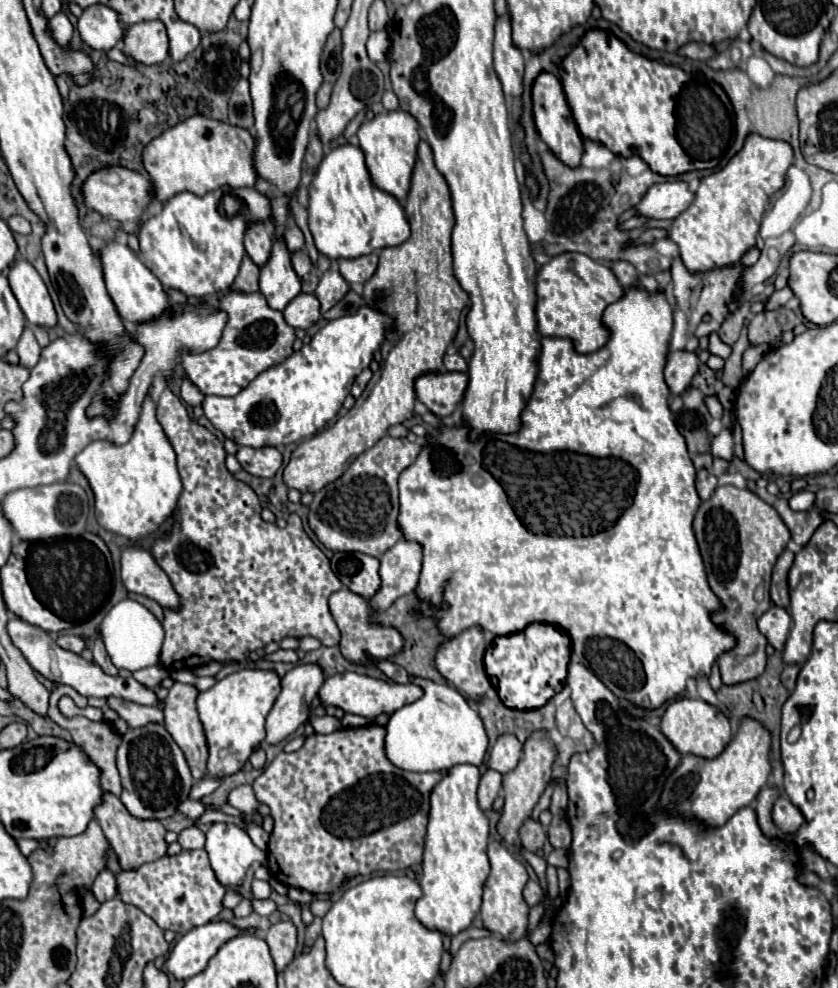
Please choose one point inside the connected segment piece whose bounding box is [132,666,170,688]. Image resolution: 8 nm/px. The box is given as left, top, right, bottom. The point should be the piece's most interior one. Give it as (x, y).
(152, 675)

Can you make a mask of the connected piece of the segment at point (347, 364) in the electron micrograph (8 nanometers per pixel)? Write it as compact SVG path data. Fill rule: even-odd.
M362 306L352 316L330 320L308 344L284 362L260 372L240 394L230 398L206 396L202 402L204 414L216 430L238 446L280 448L302 442L322 430L338 414L344 398L350 394L354 378L370 366L390 324L390 318L376 314L376 310L368 306Z

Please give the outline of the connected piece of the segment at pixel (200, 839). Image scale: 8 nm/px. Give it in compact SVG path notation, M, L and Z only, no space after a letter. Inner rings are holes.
M190 826L190 828L184 828L180 834L178 834L178 844L186 850L192 850L192 848L204 848L204 832L198 828L198 826Z

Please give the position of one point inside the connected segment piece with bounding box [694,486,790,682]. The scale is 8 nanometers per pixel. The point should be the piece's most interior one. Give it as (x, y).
(740, 536)

